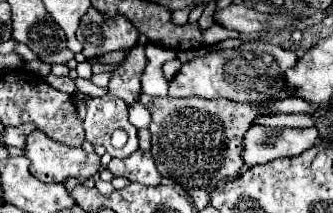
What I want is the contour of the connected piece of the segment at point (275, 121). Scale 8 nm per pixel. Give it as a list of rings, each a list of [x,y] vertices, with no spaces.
[[[305,113],[259,117],[259,121],[255,121],[255,125],[263,125],[263,127],[301,127],[301,121],[309,121],[309,127],[313,127],[313,119],[307,117]]]

